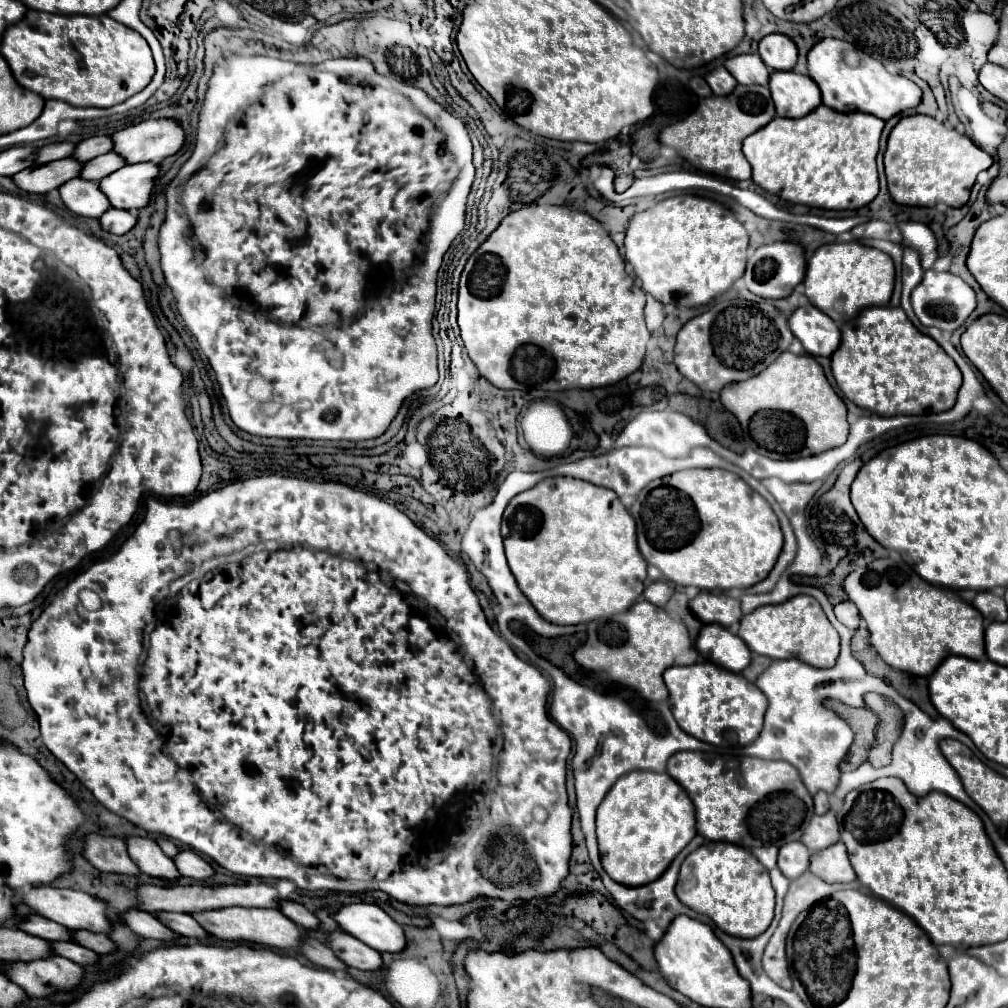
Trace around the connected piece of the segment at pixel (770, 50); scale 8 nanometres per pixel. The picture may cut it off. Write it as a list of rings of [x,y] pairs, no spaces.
[[[769,34],[759,42],[759,56],[771,70],[793,70],[797,64],[797,46],[789,36]]]

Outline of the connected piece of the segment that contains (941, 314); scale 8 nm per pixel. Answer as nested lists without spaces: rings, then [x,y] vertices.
[[[927,270],[923,280],[919,282],[919,286],[911,292],[911,304],[913,304],[915,316],[919,318],[919,322],[923,326],[935,326],[939,330],[953,332],[975,310],[975,292],[969,288],[967,282],[963,282],[959,276],[955,276],[951,272]]]

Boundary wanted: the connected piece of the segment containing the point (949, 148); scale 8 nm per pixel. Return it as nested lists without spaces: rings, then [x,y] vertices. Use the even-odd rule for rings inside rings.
[[[905,116],[891,130],[885,150],[887,186],[897,204],[903,206],[935,206],[945,202],[951,208],[961,208],[969,200],[969,192],[981,170],[993,164],[991,156],[983,152],[965,134],[945,128],[931,116]]]

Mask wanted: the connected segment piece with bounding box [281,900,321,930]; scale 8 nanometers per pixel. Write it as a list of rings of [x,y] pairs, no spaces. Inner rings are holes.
[[[283,900],[281,902],[281,912],[287,916],[287,918],[291,918],[293,922],[297,922],[299,926],[303,926],[305,930],[317,930],[319,928],[319,918],[311,912],[311,910],[307,910],[305,906],[301,906],[301,904],[297,904],[297,902],[289,902],[289,900]]]

